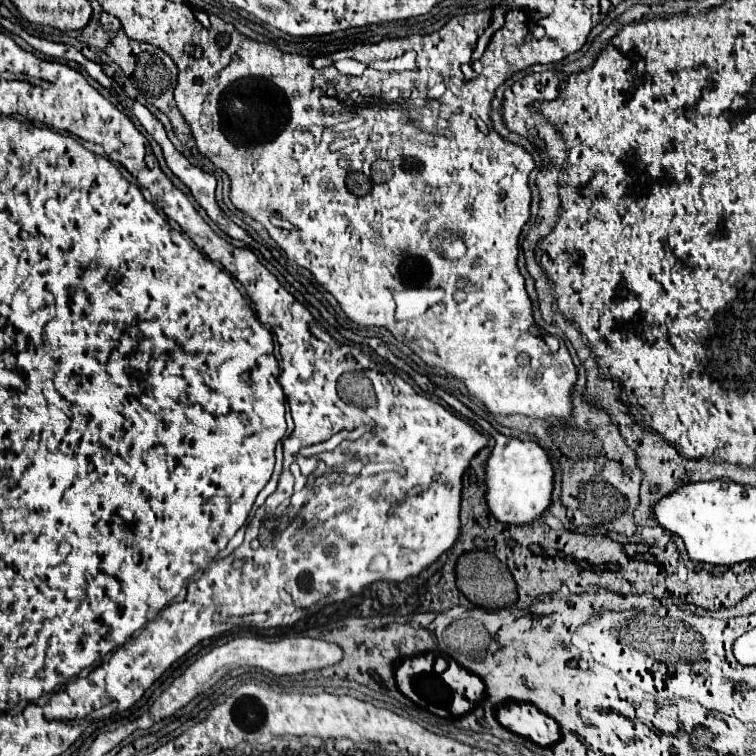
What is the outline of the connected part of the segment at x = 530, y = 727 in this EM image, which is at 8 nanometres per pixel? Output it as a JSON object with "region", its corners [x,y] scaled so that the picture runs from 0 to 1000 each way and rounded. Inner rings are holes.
{"region":[[[667,929],[656,937],[656,952],[675,968],[693,974],[714,987],[728,987],[741,979],[741,960],[733,950],[717,944],[698,929]]]}

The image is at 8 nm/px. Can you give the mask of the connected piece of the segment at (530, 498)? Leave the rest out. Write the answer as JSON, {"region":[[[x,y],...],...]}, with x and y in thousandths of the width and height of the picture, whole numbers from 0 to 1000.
{"region":[[[503,455],[496,464],[503,472],[521,481],[521,484],[532,487],[534,492],[540,492],[560,517],[574,519],[581,526],[590,532],[594,538],[610,549],[610,552],[618,556],[630,556],[630,558],[656,582],[653,595],[651,595],[651,601],[646,603],[643,619],[640,619],[640,622],[643,622],[643,627],[640,627],[640,638],[643,638],[643,664],[646,664],[648,677],[656,683],[656,688],[661,688],[661,690],[667,690],[667,693],[698,693],[698,690],[714,688],[714,685],[717,685],[717,677],[720,677],[720,675],[725,672],[725,667],[728,667],[728,656],[730,656],[730,646],[733,646],[733,643],[730,643],[730,630],[733,630],[733,624],[730,624],[730,614],[728,614],[722,598],[720,598],[709,585],[680,582],[680,579],[672,579],[672,577],[656,571],[643,556],[632,553],[626,544],[612,536],[599,522],[590,520],[582,513],[574,513],[574,511],[569,508],[569,503],[565,497],[549,492],[540,481],[534,481],[529,474],[524,474],[524,471],[511,460],[511,456]]]}

